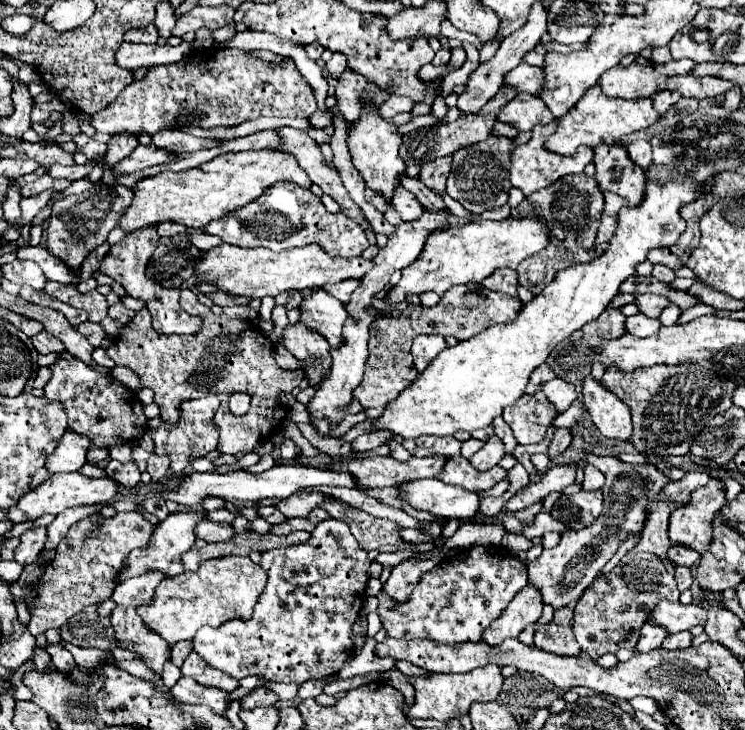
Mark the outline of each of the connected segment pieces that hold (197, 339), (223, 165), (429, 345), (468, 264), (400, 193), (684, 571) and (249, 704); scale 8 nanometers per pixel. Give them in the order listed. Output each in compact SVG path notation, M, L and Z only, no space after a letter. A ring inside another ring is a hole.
M140 309L136 317L126 323L126 329L118 335L118 341L108 347L108 355L116 365L130 367L144 383L154 391L154 401L160 407L164 421L172 423L180 417L180 403L194 399L196 395L216 393L226 399L220 399L222 405L216 411L214 423L220 427L218 449L234 457L244 457L250 453L262 439L270 437L282 427L282 417L286 409L278 407L278 393L290 393L304 379L304 371L284 371L274 361L274 345L264 337L252 323L230 319L230 333L220 335L204 327L196 335L162 335L150 323L148 309ZM236 391L246 391L252 395L252 407L242 417L232 417L228 409L228 397Z
M260 149L260 151L240 151L222 153L208 163L202 163L188 171L162 171L160 175L146 177L134 187L134 201L124 211L120 227L124 231L134 231L146 225L156 225L162 221L176 221L186 227L206 227L210 221L244 207L246 203L258 199L274 183L298 183L300 187L310 187L312 181L306 171L282 149Z
M420 335L414 339L412 343L412 357L414 357L414 365L418 369L418 373L422 373L422 369L426 369L426 365L442 351L446 349L446 341L442 335Z
M508 217L504 221L486 221L486 219L474 219L464 225L438 229L434 231L420 257L408 265L402 271L400 283L388 293L388 301L392 305L406 299L410 293L424 293L424 291L436 291L442 295L452 285L460 283L482 283L494 269L510 267L516 269L522 259L532 257L540 249L544 249L550 243L550 227L542 219L514 219Z
M398 185L390 197L390 205L396 209L396 213L404 219L404 221L414 221L420 217L422 213L422 205L418 203L418 199L406 191L402 185Z
M676 567L674 569L674 579L676 579L680 591L688 589L692 585L692 579L694 579L692 577L692 569L688 569L688 567Z
M254 689L252 693L248 693L242 701L240 701L240 705L242 705L242 709L256 709L256 707L270 707L270 705L274 705L274 703L278 703L278 697L272 693L272 691L268 691L268 689Z

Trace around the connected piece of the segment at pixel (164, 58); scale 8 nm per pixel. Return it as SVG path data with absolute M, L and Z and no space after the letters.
M182 41L180 45L132 45L124 43L120 45L116 53L116 63L126 69L138 69L138 67L154 67L154 65L168 65L174 61L182 61L192 53L192 43Z

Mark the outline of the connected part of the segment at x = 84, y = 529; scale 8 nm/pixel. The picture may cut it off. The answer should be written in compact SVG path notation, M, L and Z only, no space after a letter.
M134 511L116 513L110 519L102 519L96 513L72 525L56 549L54 561L44 567L44 575L34 583L38 599L34 607L30 607L30 633L40 635L46 629L62 627L74 613L82 611L86 605L102 603L104 599L112 597L112 591L118 585L116 579L126 567L128 553L136 547L146 547L152 533L154 525Z

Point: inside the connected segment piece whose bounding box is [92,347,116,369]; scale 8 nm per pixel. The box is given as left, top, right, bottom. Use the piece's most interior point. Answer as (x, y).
(99, 355)

